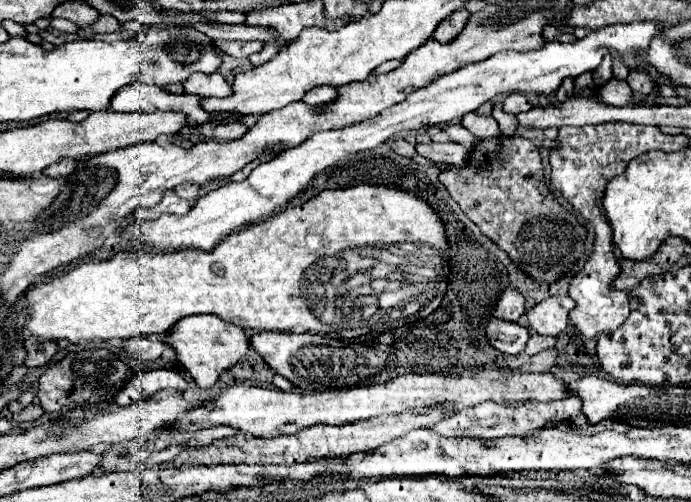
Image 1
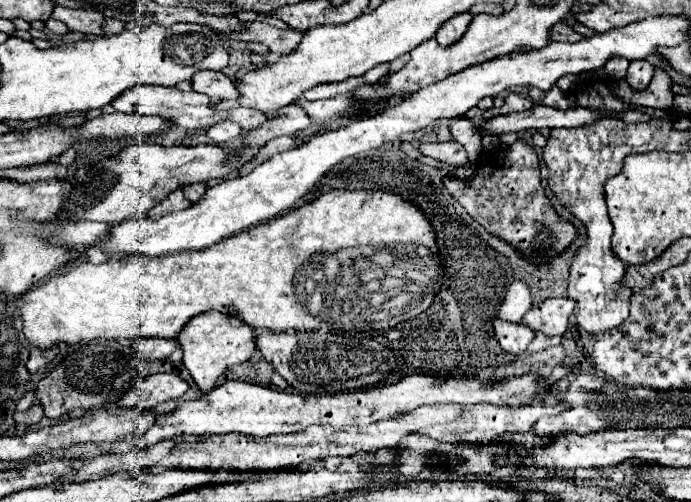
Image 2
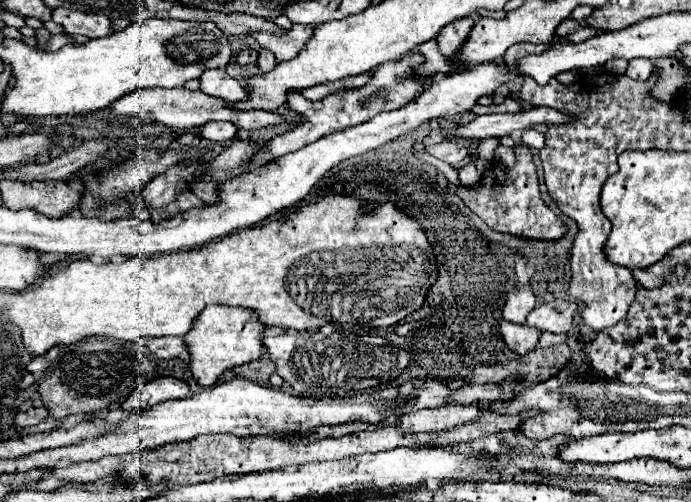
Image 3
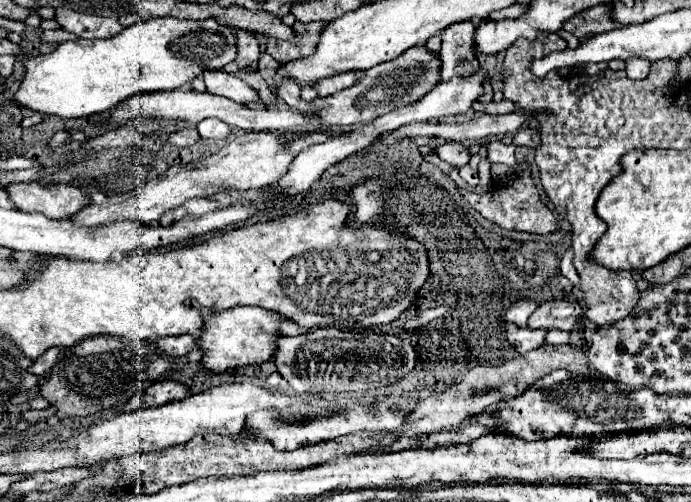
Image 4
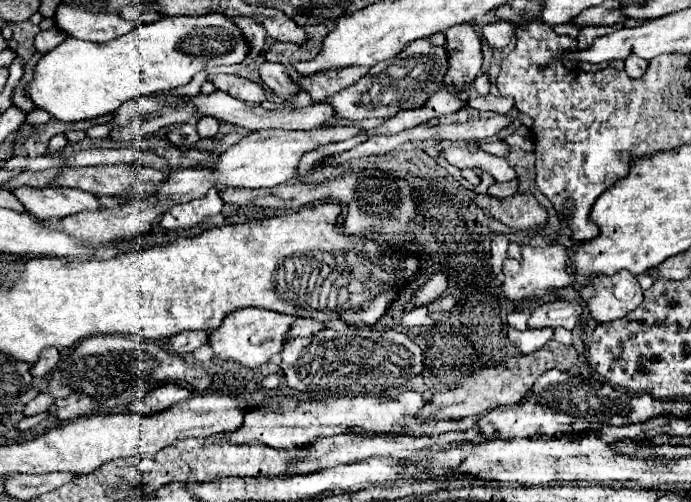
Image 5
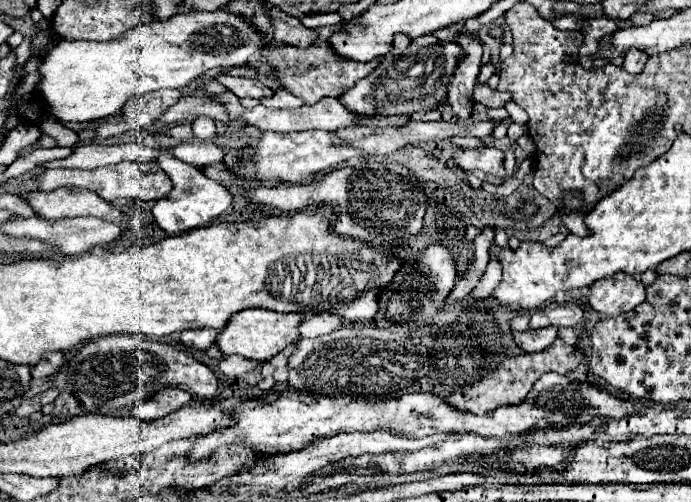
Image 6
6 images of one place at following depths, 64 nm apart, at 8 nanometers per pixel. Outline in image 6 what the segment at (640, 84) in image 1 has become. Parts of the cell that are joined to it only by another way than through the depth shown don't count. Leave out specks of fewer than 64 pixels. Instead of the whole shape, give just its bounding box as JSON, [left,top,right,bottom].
[624,48,648,74]

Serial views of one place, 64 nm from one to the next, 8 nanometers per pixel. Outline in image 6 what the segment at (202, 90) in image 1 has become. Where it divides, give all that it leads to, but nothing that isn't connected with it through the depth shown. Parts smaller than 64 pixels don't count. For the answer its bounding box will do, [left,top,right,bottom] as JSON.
[216,74,274,98]

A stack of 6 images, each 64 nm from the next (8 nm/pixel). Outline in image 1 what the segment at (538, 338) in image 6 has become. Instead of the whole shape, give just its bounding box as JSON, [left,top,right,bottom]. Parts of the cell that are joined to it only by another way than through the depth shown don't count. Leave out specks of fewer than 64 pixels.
[486,318,530,354]

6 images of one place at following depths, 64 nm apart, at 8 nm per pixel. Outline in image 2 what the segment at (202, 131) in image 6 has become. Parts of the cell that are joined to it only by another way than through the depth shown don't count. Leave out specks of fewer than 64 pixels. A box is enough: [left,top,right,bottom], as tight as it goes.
[206,120,242,144]

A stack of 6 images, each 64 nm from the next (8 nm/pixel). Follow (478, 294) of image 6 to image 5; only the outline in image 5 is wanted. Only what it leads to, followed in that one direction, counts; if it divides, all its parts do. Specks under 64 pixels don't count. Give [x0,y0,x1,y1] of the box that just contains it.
[492,234,508,276]

